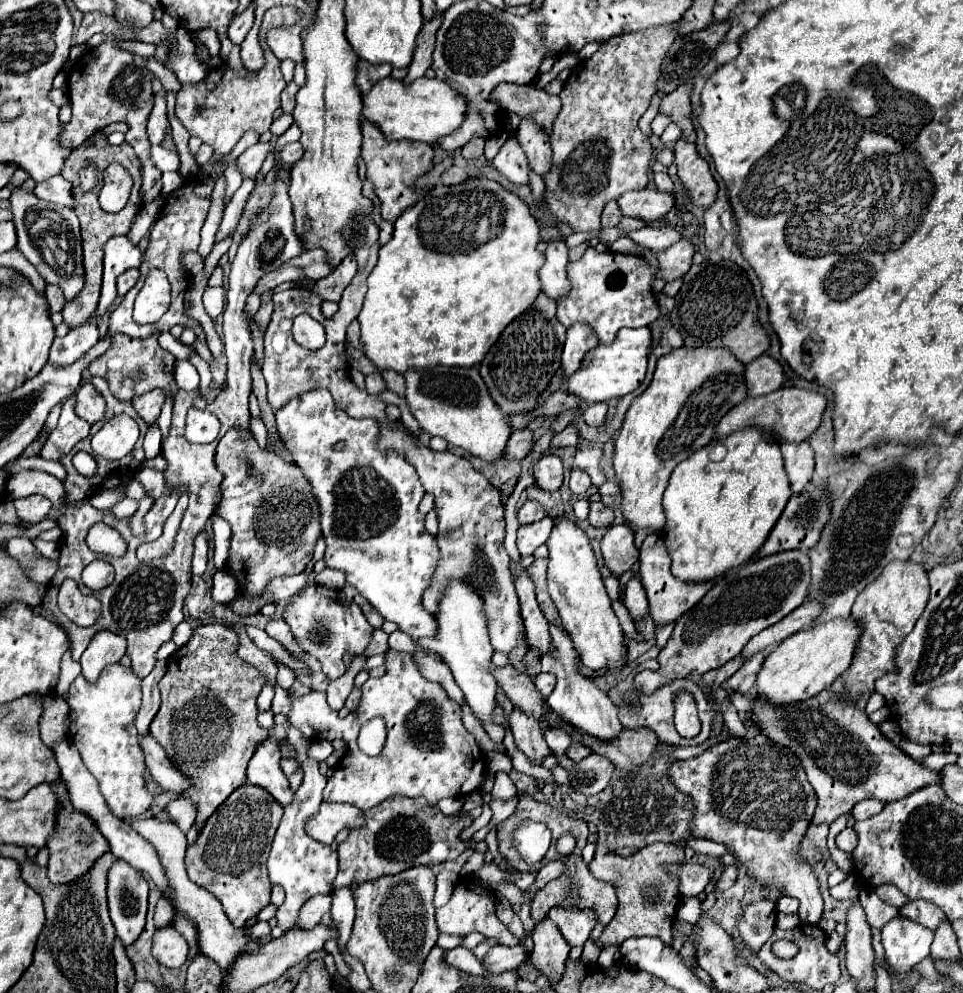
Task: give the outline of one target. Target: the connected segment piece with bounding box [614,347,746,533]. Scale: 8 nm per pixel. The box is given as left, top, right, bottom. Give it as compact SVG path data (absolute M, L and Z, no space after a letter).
M676 349L658 359L654 379L650 387L632 401L626 411L622 429L614 441L614 471L616 481L620 483L622 503L620 511L624 521L632 531L654 529L656 533L664 527L664 509L662 509L662 493L668 485L668 479L674 467L688 459L700 447L706 447L716 431L720 419L740 401L746 399L744 393L744 365L736 363L728 349Z

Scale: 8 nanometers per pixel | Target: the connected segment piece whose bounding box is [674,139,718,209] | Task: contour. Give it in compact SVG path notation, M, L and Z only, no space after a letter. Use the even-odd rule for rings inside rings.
M678 139L678 141L676 141L674 157L676 157L674 161L676 161L676 167L678 167L678 177L680 177L682 185L684 185L690 201L692 201L694 205L702 207L702 209L708 209L708 207L714 203L716 193L718 193L718 185L716 185L716 181L714 181L714 177L712 177L712 173L710 173L710 169L708 169L708 163L698 155L696 145L694 145L694 143L686 143L684 139Z

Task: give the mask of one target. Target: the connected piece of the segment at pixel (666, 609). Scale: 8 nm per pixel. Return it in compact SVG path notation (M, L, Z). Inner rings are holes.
M648 535L642 543L642 557L640 557L640 581L648 597L648 609L650 617L654 619L656 625L668 625L678 621L690 607L694 607L704 593L712 587L712 583L704 585L686 585L684 581L672 577L670 573L670 557L668 551L664 549L664 541L660 535Z

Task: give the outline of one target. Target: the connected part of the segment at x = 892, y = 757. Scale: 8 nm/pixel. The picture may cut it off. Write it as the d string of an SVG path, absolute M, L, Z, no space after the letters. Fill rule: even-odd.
M814 697L812 701L802 701L800 705L768 709L768 705L760 705L756 699L750 701L754 705L754 721L762 733L798 753L808 781L818 797L818 807L812 819L816 823L832 823L862 799L892 803L922 787L940 785L940 771L926 769L922 763L902 753L874 723L868 721L866 713L854 705L844 707L838 699L822 705Z

